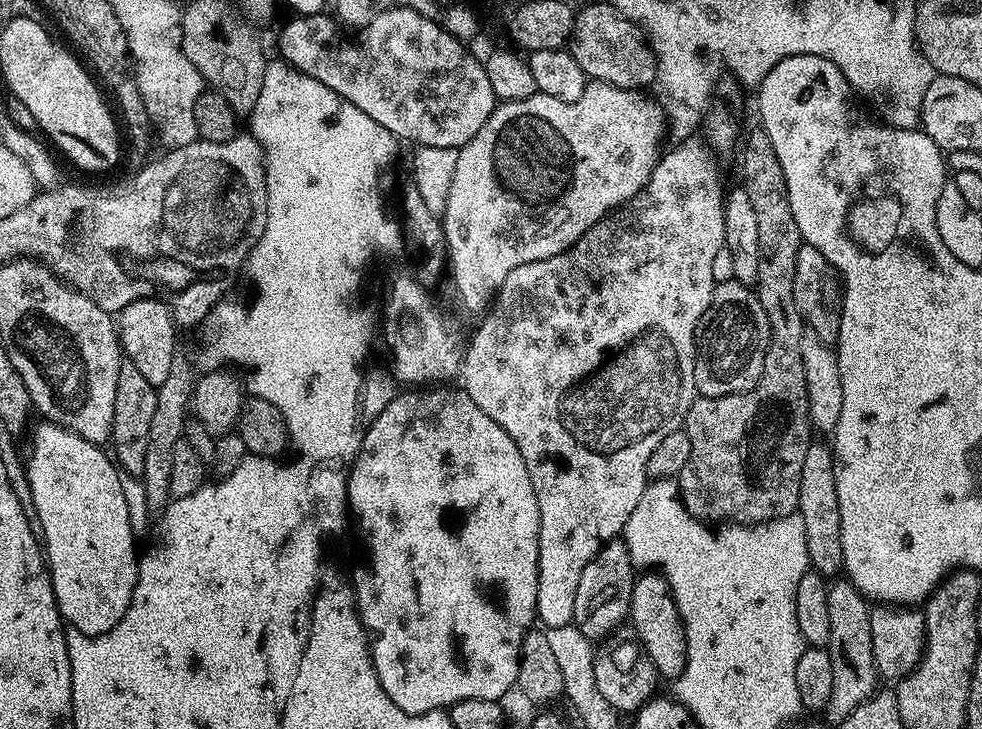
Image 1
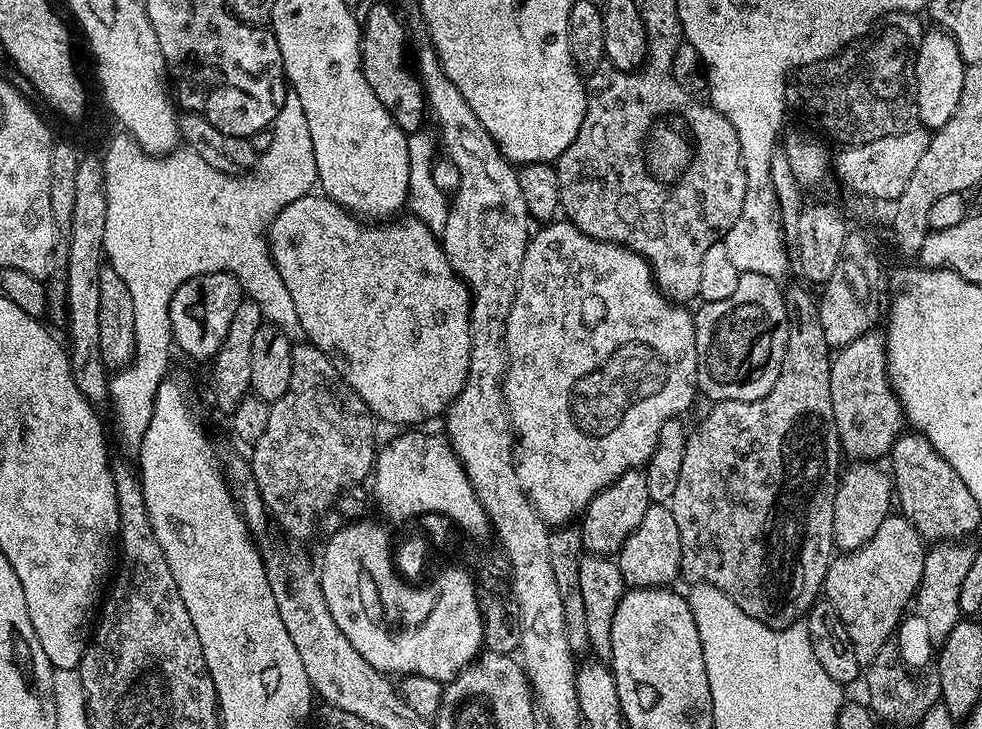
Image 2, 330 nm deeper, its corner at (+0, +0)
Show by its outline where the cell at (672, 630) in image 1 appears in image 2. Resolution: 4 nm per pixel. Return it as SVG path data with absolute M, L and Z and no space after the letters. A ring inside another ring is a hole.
M649 504L642 522L638 522L638 530L634 530L630 538L626 538L618 553L625 585L629 589L675 585L675 580L680 576L681 562L682 538L678 538L678 525L674 523L671 507L668 504Z

